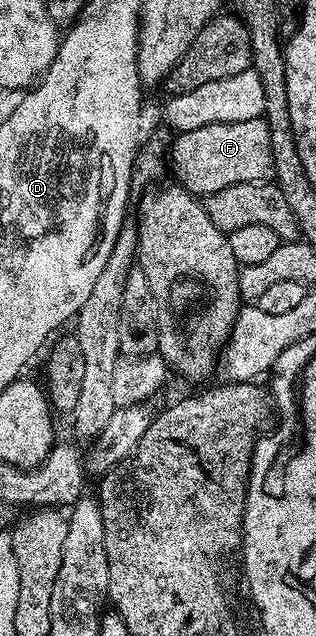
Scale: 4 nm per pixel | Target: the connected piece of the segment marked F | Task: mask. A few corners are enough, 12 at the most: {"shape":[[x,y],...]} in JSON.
{"shape":[[264,118],[202,125],[170,143],[191,195],[273,178]]}

